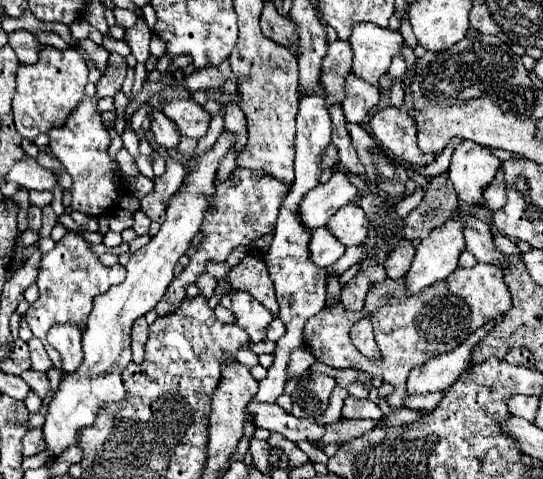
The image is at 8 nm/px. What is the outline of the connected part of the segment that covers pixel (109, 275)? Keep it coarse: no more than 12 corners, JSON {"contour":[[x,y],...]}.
{"contour":[[68,232],[42,256],[40,298],[24,320],[46,342],[56,324],[86,326],[94,296],[124,280]]}

